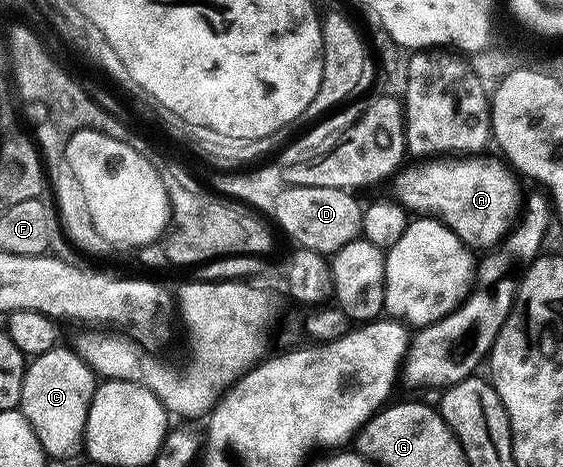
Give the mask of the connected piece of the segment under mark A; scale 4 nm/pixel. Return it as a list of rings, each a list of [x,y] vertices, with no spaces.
[[[446,157],[441,161],[427,162],[430,164],[426,167],[405,166],[395,180],[395,183],[397,182],[397,193],[395,192],[395,194],[398,196],[399,202],[403,203],[409,212],[423,213],[428,217],[438,216],[440,222],[446,224],[451,231],[455,231],[456,236],[463,243],[467,243],[469,248],[484,247],[480,249],[491,249],[512,230],[522,210],[521,180],[499,158],[497,158],[498,160],[484,158]]]

